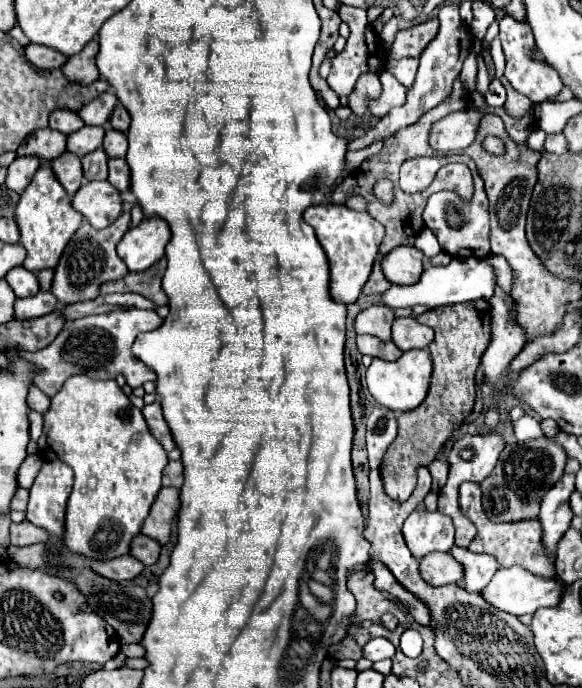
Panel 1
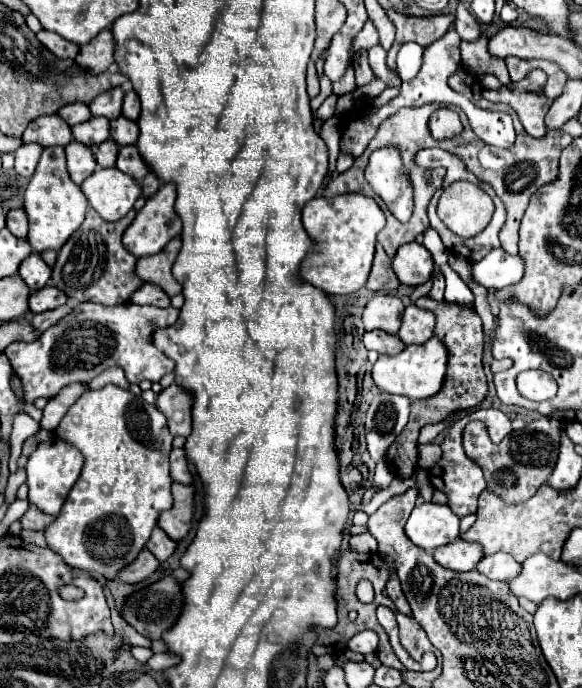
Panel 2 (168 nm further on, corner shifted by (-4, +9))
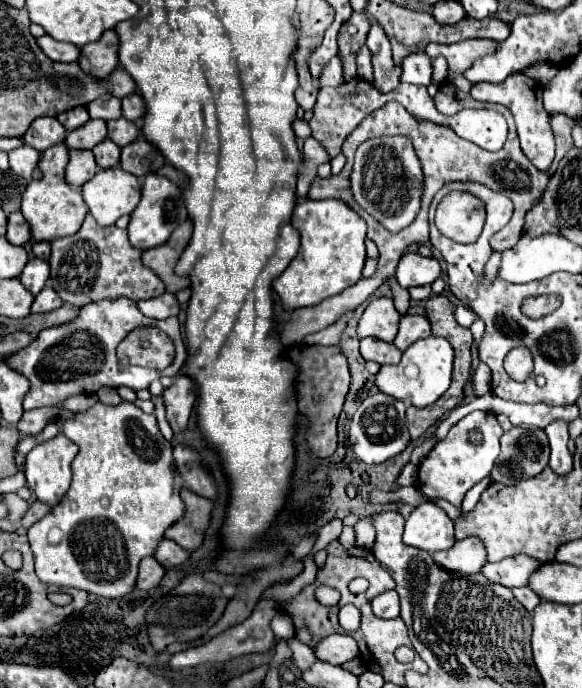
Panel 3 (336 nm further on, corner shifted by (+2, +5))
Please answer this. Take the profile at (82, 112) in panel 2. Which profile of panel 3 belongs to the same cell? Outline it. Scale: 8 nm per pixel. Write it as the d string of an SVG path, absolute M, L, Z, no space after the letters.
M73 107L73 109L65 111L65 113L61 113L57 119L61 121L61 125L67 131L73 131L73 129L77 129L77 127L81 127L81 125L85 125L89 121L89 113L87 113L85 107Z

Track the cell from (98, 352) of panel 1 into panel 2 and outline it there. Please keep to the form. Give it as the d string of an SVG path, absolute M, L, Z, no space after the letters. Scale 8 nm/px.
M81 303L75 309L75 315L71 311L33 343L11 343L5 349L5 355L23 381L27 403L33 403L37 397L55 397L65 385L75 381L91 383L93 377L115 365L125 371L129 383L141 383L143 379L155 383L173 371L173 361L153 347L151 333L157 327L169 327L177 317L179 309L175 307L163 309L135 303L103 307L97 303Z

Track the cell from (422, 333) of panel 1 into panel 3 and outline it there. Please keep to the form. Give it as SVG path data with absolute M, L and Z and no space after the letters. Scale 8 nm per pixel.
M403 315L401 323L399 323L399 333L395 337L395 347L405 351L409 345L413 345L415 341L429 337L431 335L431 325L425 317L421 315Z

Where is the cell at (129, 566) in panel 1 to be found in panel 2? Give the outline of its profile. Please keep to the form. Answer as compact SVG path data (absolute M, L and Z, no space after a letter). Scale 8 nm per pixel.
M143 549L135 561L131 561L131 565L123 567L123 571L119 571L119 579L127 581L127 583L139 583L143 579L147 579L155 569L159 567L159 561L153 557L151 551Z

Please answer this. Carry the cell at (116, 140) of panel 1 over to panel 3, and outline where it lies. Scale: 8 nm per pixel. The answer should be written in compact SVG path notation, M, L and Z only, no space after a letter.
M125 117L107 121L107 127L109 127L109 139L113 143L117 143L119 147L125 147L125 145L133 143L139 137L139 127L133 121L125 119Z

